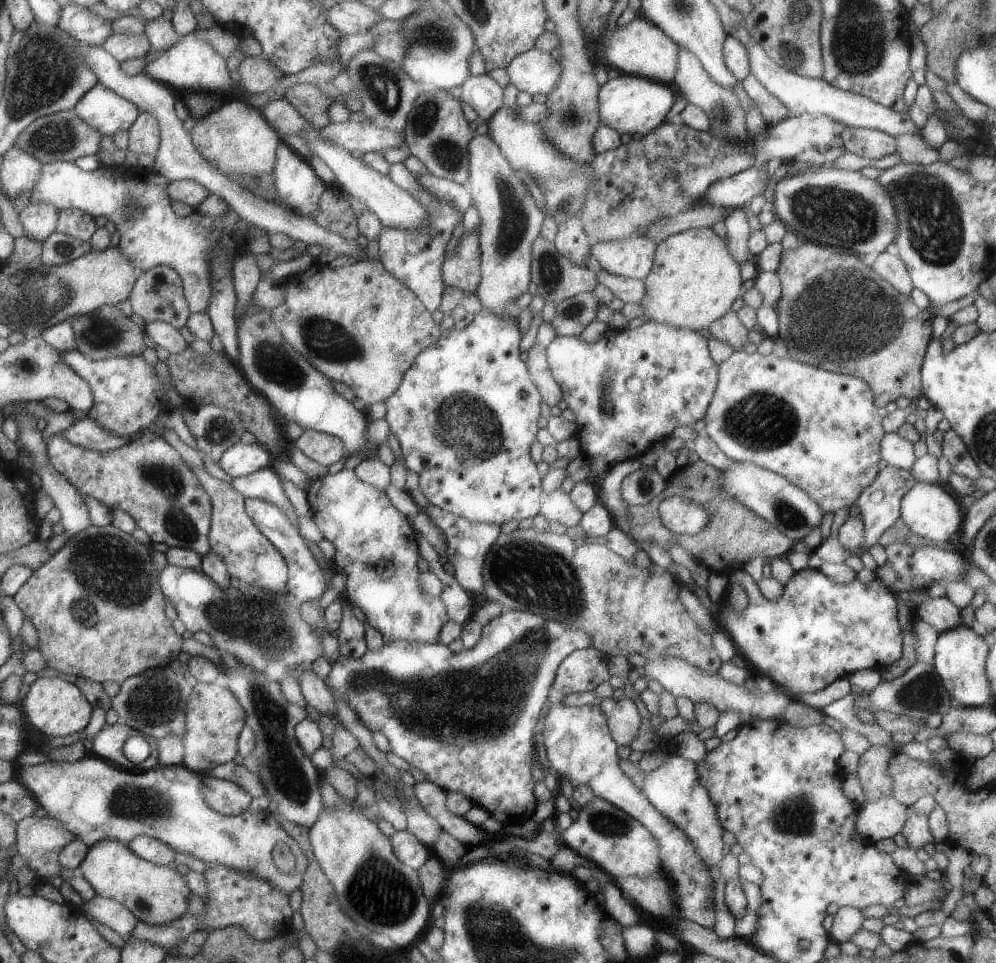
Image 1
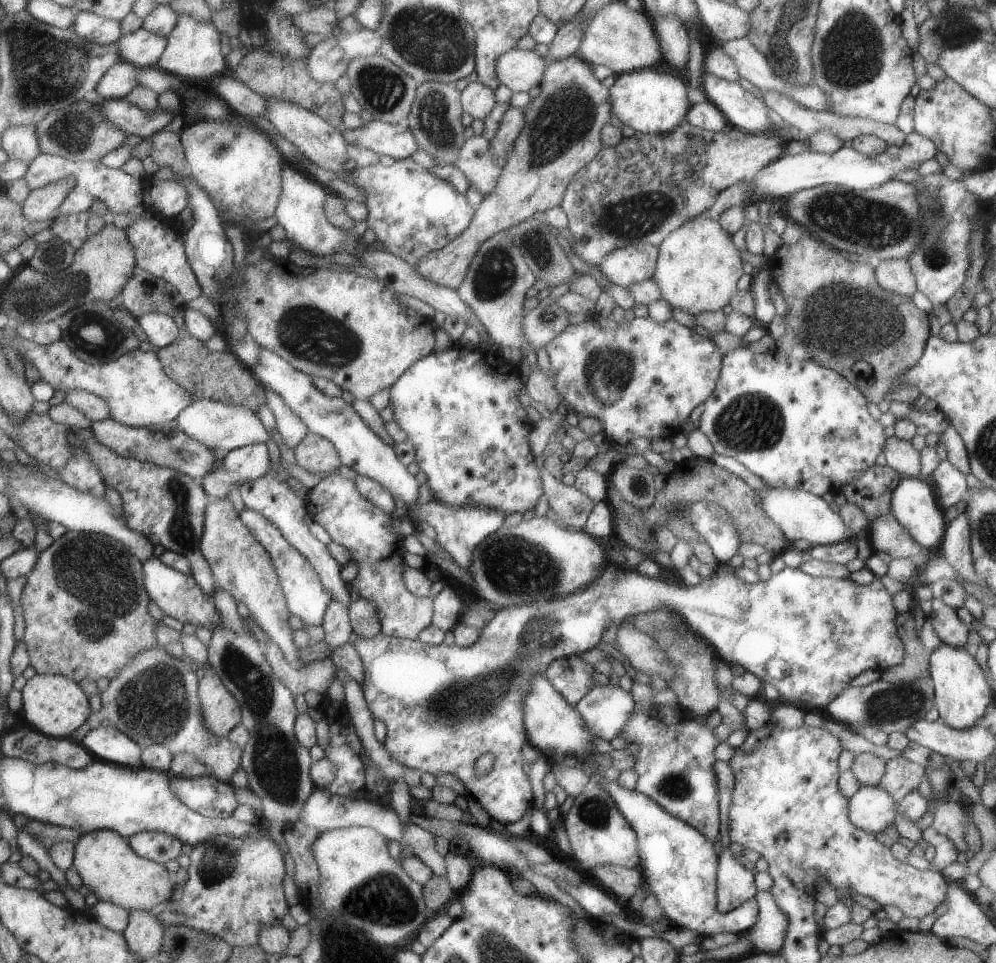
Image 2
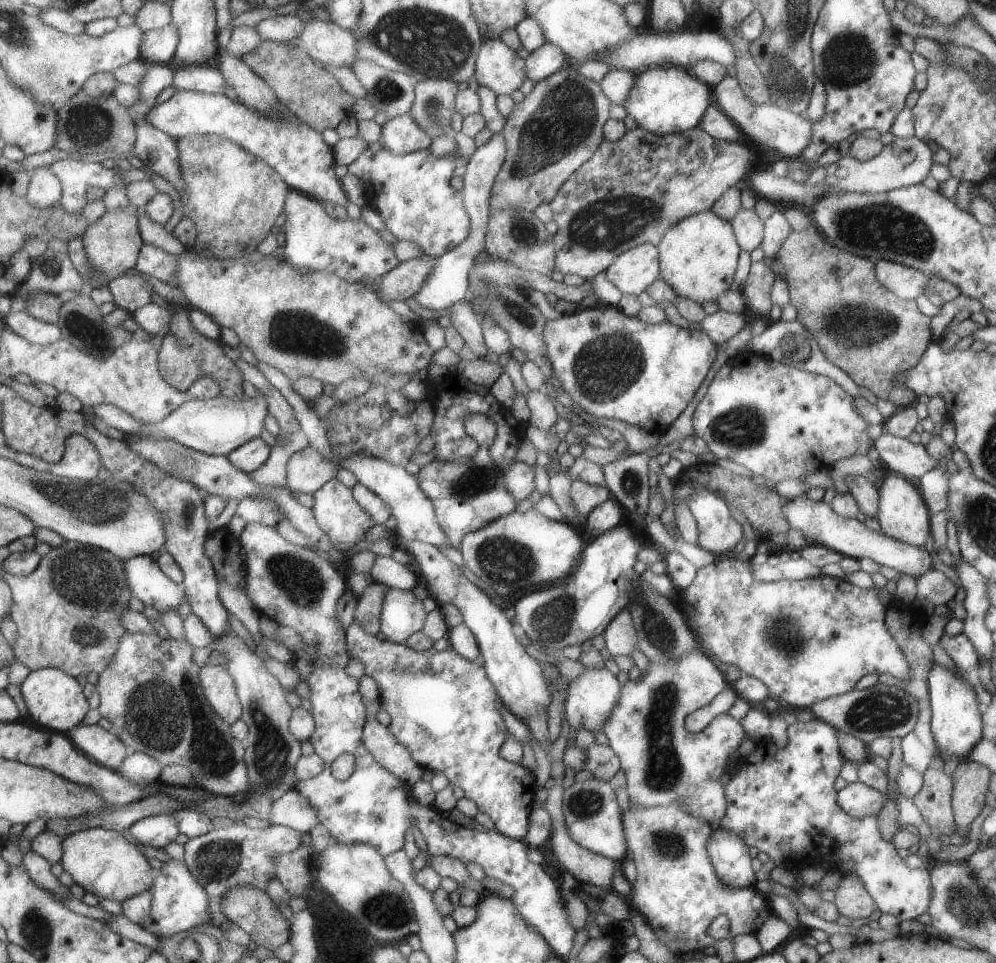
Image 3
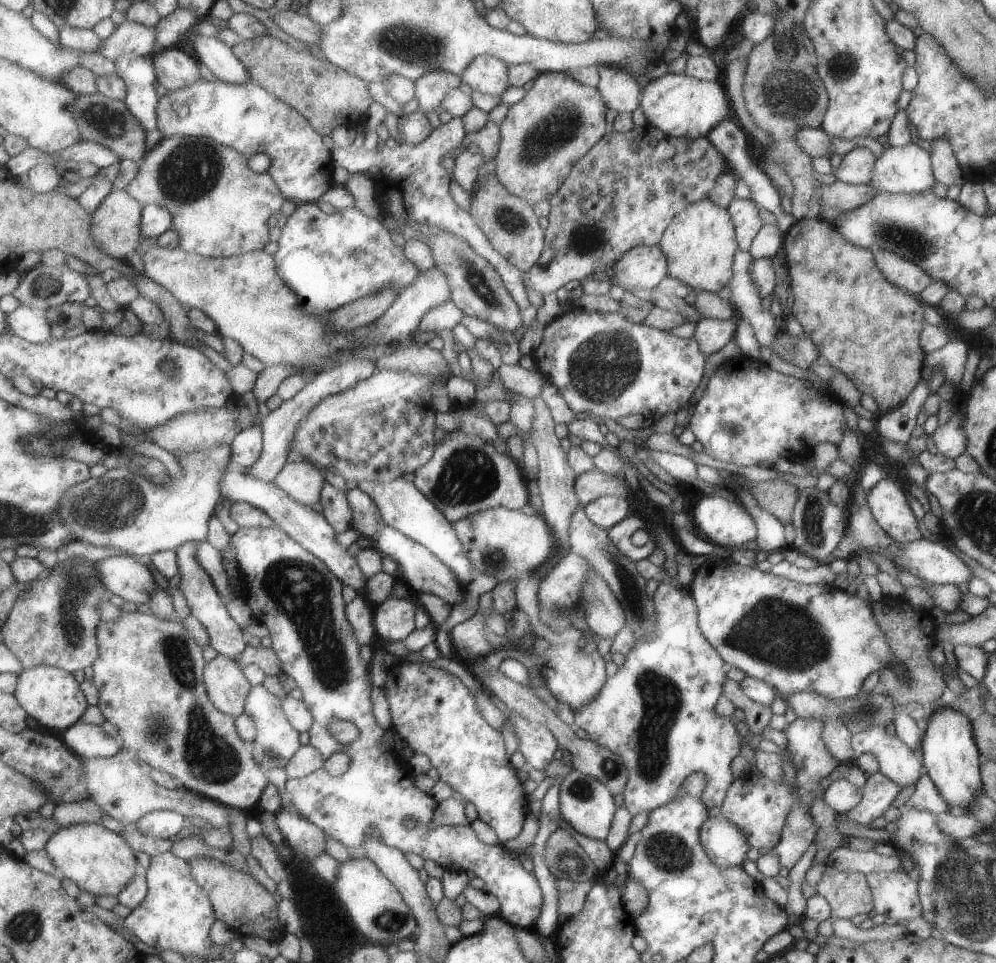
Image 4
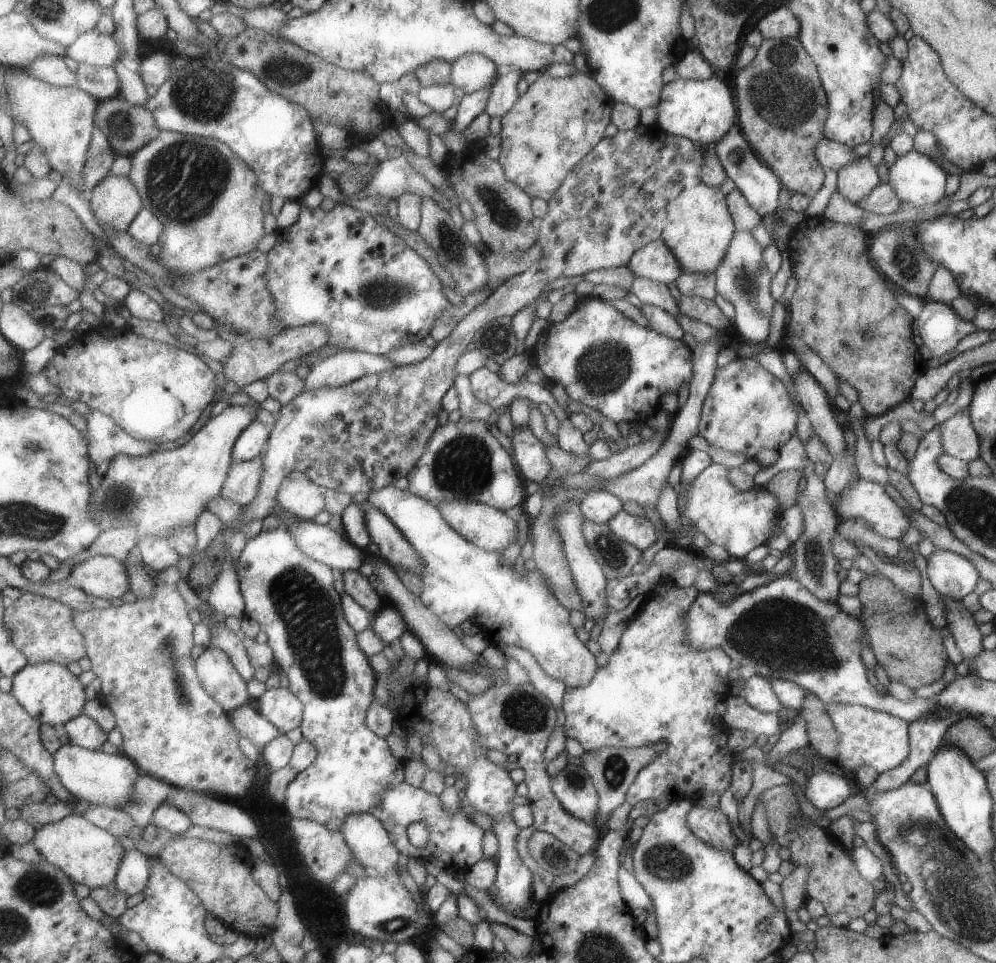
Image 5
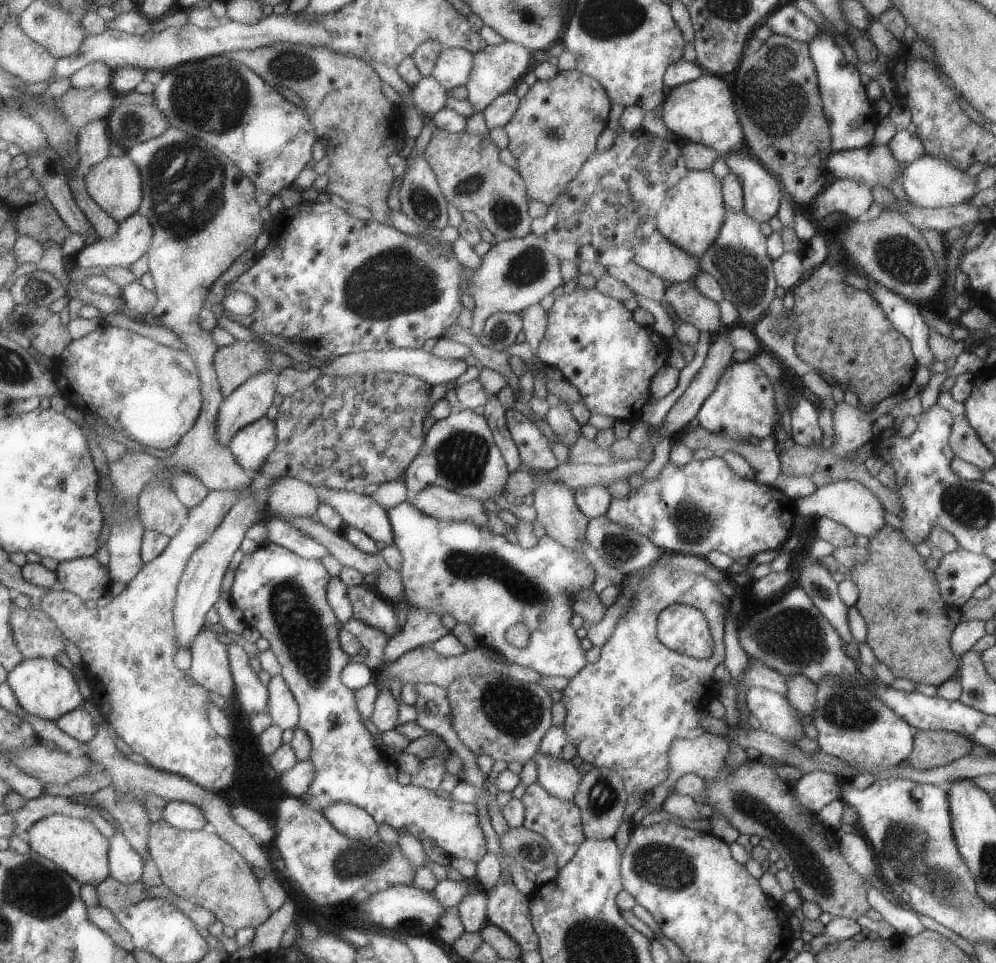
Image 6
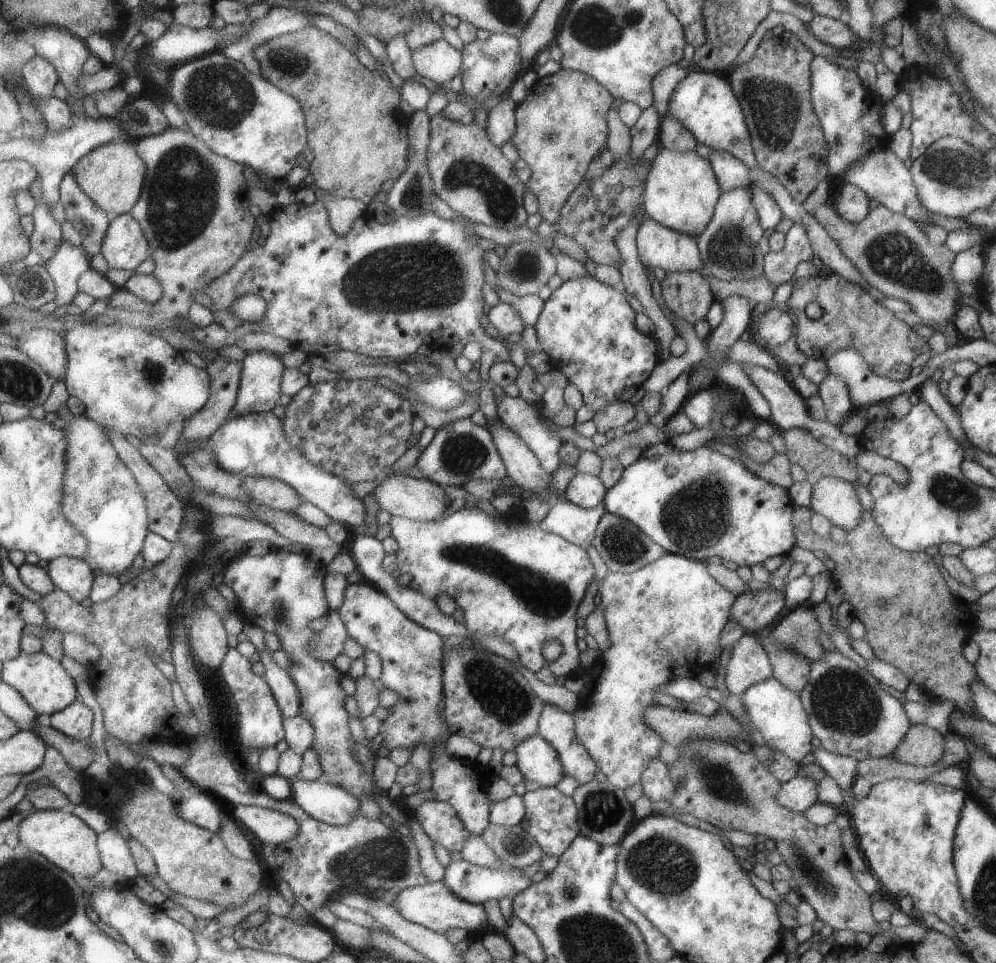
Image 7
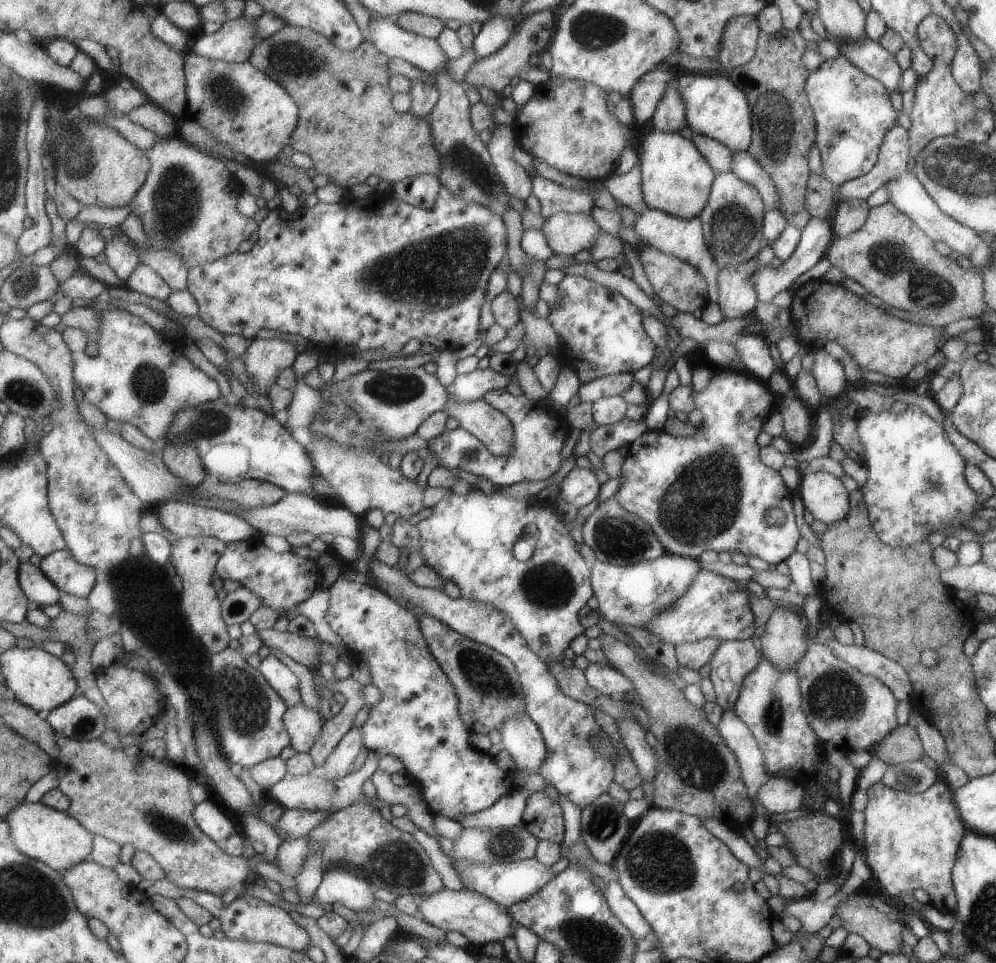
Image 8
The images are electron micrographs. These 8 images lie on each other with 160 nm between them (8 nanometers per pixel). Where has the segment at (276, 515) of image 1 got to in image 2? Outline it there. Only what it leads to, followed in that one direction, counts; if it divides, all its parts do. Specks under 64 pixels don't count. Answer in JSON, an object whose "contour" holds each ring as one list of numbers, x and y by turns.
{"contour":[[244,506,240,515,247,528,250,528,256,534,259,542,269,551,278,570,292,614,299,616,305,625,317,626,320,624,323,626,325,613,334,598,332,592,329,592,329,589,325,588,324,582,321,580,316,568,302,552,299,552,289,542,284,532,281,532,281,529,272,520,263,516,261,512]]}

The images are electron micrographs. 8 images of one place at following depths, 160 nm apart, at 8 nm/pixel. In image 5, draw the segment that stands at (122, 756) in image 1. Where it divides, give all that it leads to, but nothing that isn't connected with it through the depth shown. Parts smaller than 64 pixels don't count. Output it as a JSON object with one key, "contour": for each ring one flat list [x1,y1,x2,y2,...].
{"contour":[[81,715,68,722,64,727,70,742,74,745,100,751,107,740,108,732,89,715]]}

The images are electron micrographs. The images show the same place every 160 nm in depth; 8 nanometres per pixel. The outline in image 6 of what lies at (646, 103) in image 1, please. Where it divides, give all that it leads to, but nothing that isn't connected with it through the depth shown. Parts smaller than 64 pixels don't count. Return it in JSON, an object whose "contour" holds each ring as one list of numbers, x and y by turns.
{"contour":[[702,74,695,80,670,88,660,104,660,117,673,139,705,145,719,156,725,156,746,148,733,99,728,79]]}

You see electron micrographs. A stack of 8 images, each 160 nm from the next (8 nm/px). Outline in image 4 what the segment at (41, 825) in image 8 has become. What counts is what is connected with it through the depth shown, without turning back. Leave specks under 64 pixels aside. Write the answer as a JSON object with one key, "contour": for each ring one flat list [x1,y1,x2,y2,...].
{"contour":[[99,823,69,825,62,828,52,835,46,851,67,877,77,882,82,890,91,892,97,897,99,895,118,897,136,879,140,868,135,856,136,850,128,840]]}

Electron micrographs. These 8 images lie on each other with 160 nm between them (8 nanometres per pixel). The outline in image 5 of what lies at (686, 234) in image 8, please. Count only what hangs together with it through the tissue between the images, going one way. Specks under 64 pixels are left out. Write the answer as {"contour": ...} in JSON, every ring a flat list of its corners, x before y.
{"contour":[[661,238,648,242,633,252,626,267,635,277,666,285,682,273,681,266]]}

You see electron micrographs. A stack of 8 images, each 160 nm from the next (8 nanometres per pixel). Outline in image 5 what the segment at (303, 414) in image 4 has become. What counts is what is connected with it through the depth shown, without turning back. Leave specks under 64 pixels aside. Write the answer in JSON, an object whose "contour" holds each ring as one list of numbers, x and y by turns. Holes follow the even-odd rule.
{"contour":[[355,349,343,350,310,369,305,379,305,391,340,387,364,376,385,372,391,367,394,365,381,355],[264,454,250,461,235,462,222,490,222,496,242,505,248,505,257,496,264,475]]}

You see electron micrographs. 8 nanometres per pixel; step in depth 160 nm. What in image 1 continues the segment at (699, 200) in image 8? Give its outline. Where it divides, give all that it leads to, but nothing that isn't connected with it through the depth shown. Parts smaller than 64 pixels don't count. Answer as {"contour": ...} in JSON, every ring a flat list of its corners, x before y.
{"contour":[[709,227,687,229,665,237,656,244,651,270,642,281,644,293,638,303,644,310,642,317,644,320,697,332,701,328,708,329,714,320,721,318,727,311,731,311,731,304,743,291,739,265,727,252,724,240]]}

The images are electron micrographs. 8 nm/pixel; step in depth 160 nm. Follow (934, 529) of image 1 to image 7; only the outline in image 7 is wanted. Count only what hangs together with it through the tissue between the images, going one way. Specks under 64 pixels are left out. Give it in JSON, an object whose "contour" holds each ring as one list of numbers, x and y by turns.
{"contour":[[835,477,811,481,809,508,830,520,843,531,854,529,862,521,863,508,850,482]]}

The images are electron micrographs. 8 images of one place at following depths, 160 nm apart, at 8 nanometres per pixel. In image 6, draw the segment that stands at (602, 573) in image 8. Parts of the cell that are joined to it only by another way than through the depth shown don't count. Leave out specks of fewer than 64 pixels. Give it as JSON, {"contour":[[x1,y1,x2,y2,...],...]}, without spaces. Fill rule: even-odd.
{"contour":[[652,563,644,568,644,572,641,577,641,582,635,590,632,597,632,604,629,611,614,625,614,629,610,638,600,648,600,657,593,665,587,665,572,678,568,680,567,686,561,691,560,700,563,701,566,717,562,724,564,733,567,735,569,742,576,748,576,755,581,758,582,761,588,762,593,767,609,767,621,775,622,783,626,789,626,794,632,792,647,794,653,786,657,786,660,782,663,782,668,775,668,752,671,743,677,739,694,739,705,733,705,729,699,724,699,719,704,713,707,713,707,705,713,698,717,698,720,691,720,685,715,682,712,677,713,669,724,661,724,643,723,643,723,613,729,609,729,600,717,587,713,581,704,578,702,575,688,573,682,570,675,570,671,567],[671,603,679,603,682,605,689,605,690,607,698,608,706,618,709,636,711,639,711,651,705,659,696,659,695,657,688,657,681,653,669,650,664,644,660,643,660,640,656,637,656,623,658,620,658,614,667,605]]}

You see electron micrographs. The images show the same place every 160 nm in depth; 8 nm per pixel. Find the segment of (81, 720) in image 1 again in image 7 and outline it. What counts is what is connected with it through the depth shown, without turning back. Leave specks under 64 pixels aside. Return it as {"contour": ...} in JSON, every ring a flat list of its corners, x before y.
{"contour":[[43,651,32,655,21,653,16,659,5,661,2,680,19,690,39,714,54,715,71,706,79,696,76,680,73,680,62,661]]}

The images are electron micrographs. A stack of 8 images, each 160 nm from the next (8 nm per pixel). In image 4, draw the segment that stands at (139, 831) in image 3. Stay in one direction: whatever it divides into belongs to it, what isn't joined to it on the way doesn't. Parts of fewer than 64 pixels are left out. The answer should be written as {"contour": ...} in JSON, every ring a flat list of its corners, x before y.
{"contour":[[155,811,142,816,136,823,139,830,146,835,168,839,187,826,187,818,177,811]]}

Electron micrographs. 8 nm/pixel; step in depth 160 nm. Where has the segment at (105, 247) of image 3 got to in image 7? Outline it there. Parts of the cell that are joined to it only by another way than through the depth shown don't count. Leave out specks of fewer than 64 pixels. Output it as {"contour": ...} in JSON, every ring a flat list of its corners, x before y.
{"contour":[[112,141,96,148,74,167,83,190,112,217,131,213,142,195,148,164,137,152,137,141]]}

